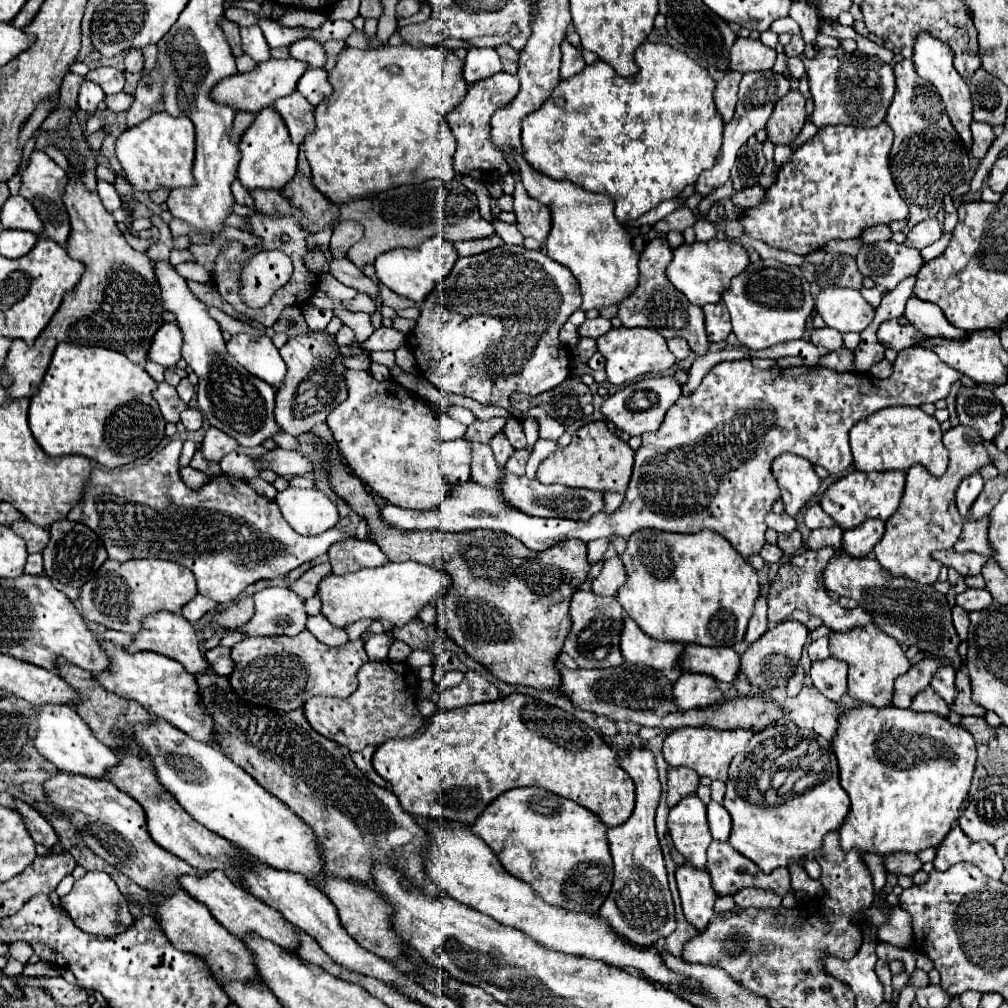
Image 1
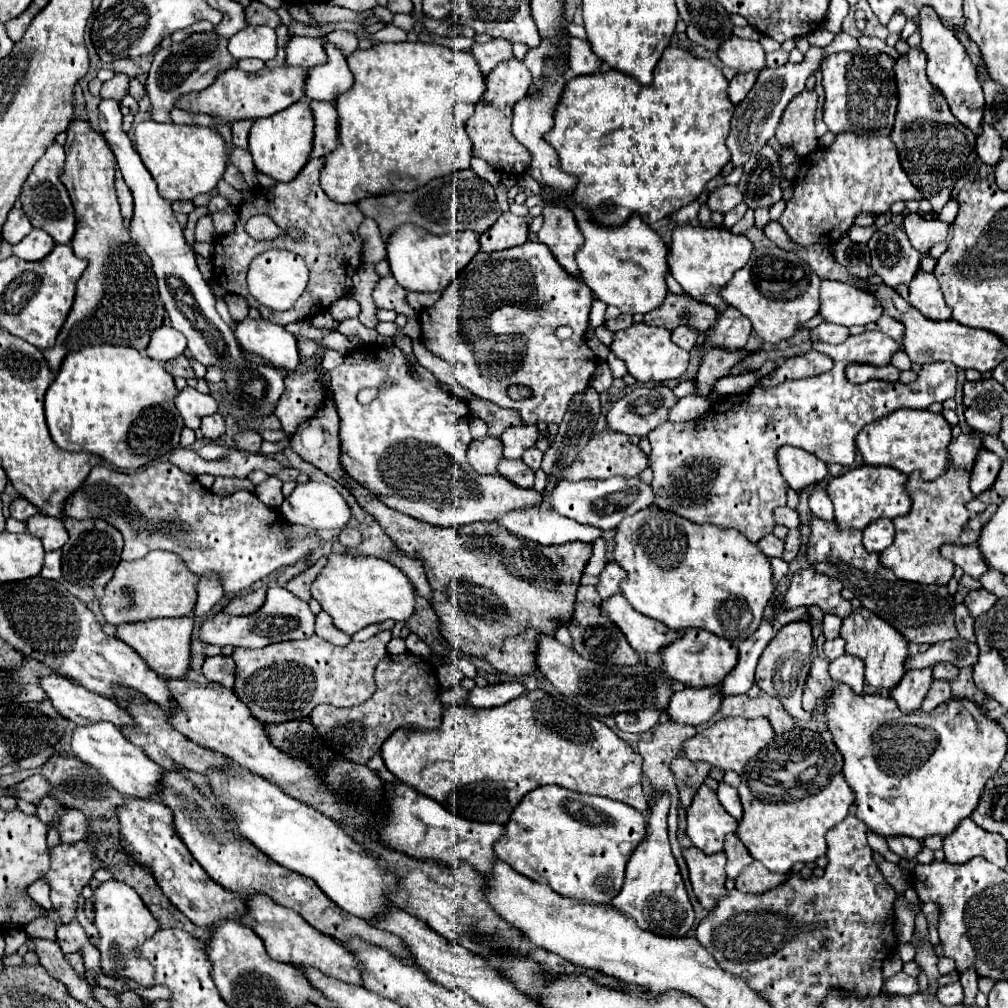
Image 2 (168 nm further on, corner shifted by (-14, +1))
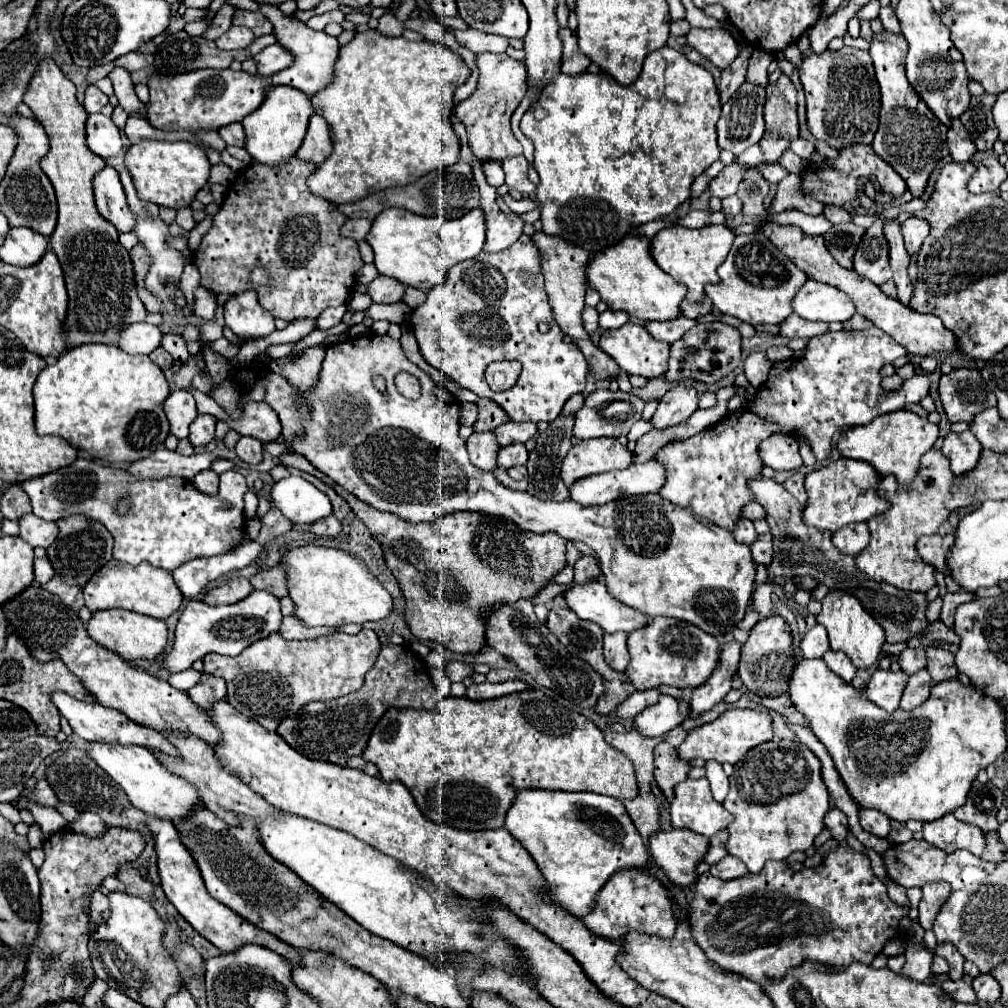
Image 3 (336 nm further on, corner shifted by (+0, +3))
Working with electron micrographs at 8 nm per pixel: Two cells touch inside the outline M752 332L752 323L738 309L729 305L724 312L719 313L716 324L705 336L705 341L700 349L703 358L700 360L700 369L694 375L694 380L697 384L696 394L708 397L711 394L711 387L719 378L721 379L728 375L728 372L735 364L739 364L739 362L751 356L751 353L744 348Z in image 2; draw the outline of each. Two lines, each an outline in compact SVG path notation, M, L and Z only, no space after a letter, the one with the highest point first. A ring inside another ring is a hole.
M726 307L719 313L716 324L705 336L705 341L700 349L702 357L711 347L720 347L725 351L740 351L745 348L748 338L753 332L752 323L744 317L738 309Z
M711 347L705 356L700 360L700 369L694 375L697 384L696 394L708 397L711 394L711 387L719 380L728 375L735 364L751 356L745 349L740 351L725 351L720 347Z

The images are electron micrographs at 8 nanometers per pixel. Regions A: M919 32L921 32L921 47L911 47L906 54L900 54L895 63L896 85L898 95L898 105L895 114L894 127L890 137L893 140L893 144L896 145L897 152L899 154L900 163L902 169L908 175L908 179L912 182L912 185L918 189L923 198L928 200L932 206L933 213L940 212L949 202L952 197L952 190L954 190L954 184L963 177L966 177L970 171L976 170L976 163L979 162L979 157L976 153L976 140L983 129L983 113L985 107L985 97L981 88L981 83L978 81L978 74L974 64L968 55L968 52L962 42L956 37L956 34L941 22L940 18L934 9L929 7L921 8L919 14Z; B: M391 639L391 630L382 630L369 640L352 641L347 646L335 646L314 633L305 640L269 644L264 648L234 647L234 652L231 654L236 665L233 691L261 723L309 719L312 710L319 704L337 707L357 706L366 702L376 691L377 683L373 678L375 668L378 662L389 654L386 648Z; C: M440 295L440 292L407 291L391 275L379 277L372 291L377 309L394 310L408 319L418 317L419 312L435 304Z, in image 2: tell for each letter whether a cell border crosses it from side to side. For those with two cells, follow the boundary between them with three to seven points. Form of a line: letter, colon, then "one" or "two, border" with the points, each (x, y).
A: two, border (921, 46), (926, 57), (924, 71), (927, 77), (941, 92), (951, 113), (977, 136)
B: one
C: two, border (407, 291), (406, 301), (418, 313)

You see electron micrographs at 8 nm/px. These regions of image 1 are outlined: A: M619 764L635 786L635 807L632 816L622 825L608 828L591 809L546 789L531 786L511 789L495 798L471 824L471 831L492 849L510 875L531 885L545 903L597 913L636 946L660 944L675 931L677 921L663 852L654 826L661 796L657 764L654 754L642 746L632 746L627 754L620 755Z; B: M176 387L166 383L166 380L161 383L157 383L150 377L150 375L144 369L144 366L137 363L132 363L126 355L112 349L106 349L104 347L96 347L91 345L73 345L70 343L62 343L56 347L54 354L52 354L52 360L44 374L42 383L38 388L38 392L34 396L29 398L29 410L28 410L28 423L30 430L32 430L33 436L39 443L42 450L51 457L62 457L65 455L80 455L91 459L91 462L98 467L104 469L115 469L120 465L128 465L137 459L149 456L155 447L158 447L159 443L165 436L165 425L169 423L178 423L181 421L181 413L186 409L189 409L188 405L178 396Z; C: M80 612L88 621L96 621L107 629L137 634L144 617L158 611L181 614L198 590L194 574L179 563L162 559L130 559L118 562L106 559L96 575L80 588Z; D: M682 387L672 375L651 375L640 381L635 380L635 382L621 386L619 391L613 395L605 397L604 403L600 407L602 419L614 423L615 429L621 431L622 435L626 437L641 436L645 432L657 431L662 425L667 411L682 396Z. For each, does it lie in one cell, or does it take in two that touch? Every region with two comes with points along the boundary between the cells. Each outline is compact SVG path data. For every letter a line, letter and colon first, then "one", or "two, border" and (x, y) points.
A: two, border (608, 828), (606, 835), (612, 860), (612, 883), (597, 912)
B: two, border (159, 384), (152, 391), (152, 396), (163, 418), (167, 421)
C: one
D: one

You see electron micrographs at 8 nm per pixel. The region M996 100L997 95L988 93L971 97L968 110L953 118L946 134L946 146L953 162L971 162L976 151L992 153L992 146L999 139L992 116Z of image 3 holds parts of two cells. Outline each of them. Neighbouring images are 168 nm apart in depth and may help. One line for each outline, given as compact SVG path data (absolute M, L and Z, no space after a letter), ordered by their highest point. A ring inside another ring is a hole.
M988 93L971 97L970 107L959 116L978 152L992 153L992 146L999 139L999 130L992 116L996 100L997 95Z
M953 118L946 134L946 146L948 153L954 159L953 162L971 162L976 153L976 145L972 142L966 128L959 118Z

